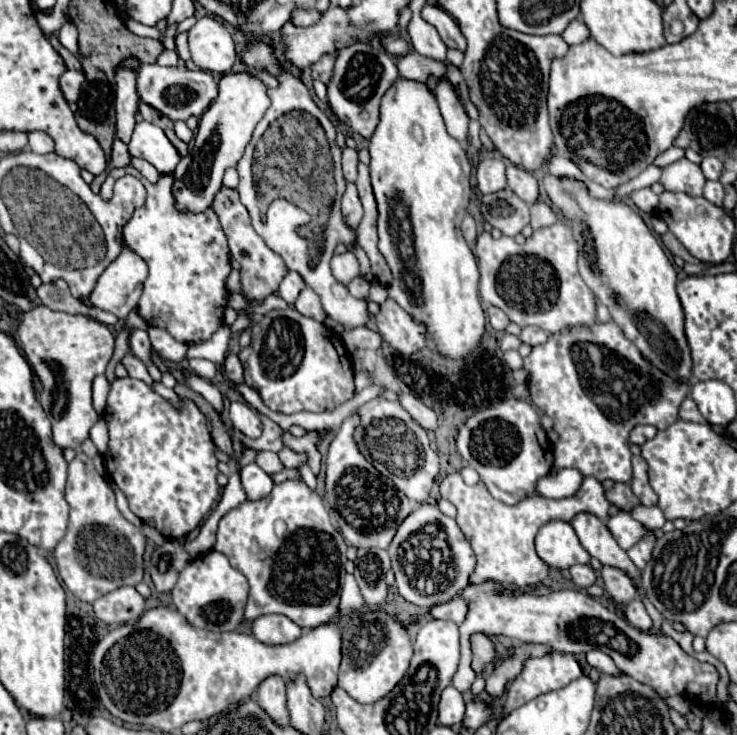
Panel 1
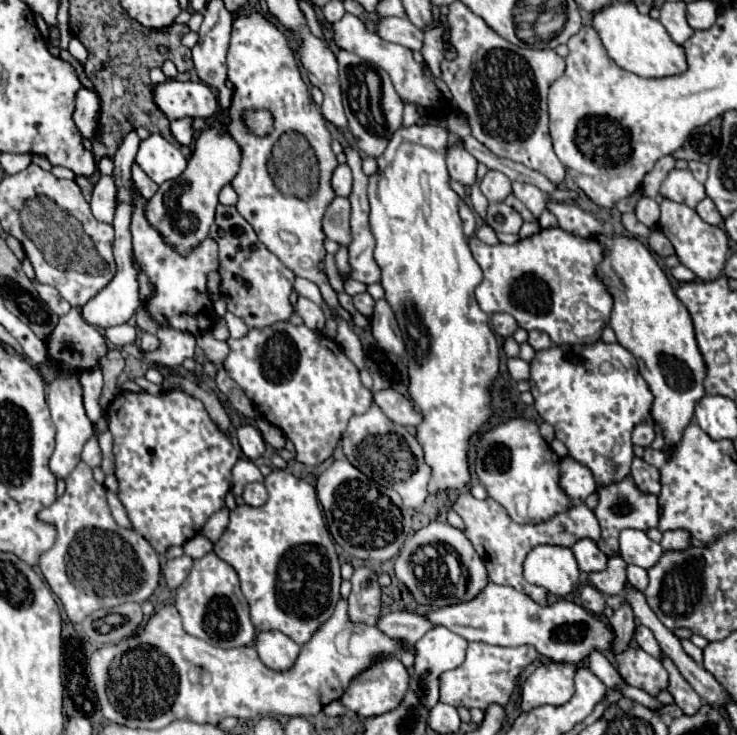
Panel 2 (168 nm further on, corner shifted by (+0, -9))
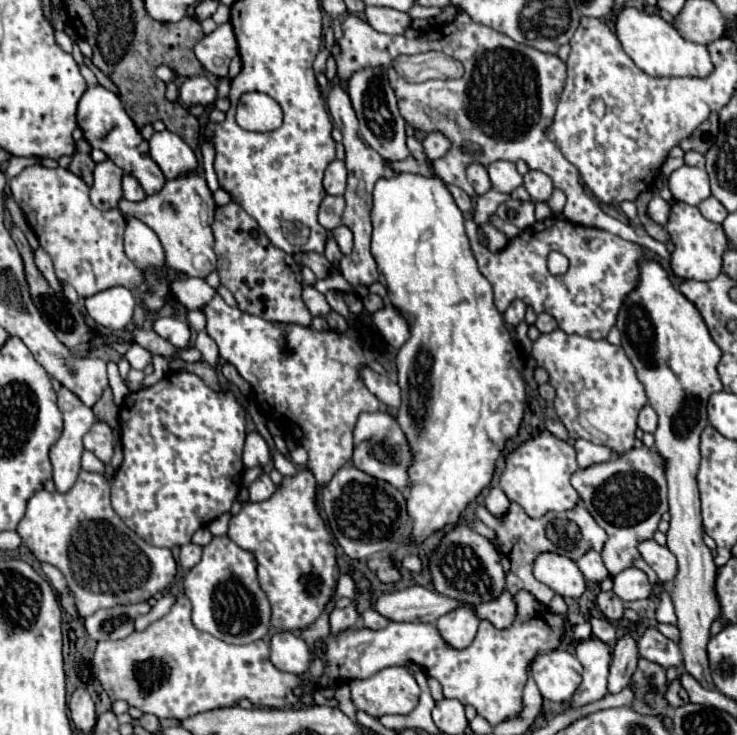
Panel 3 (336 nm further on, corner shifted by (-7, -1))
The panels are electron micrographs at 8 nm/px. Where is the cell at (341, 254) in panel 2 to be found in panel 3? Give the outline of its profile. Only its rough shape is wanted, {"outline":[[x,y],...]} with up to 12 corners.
{"outline":[[346,226],[334,230],[342,254],[352,252],[352,230]]}

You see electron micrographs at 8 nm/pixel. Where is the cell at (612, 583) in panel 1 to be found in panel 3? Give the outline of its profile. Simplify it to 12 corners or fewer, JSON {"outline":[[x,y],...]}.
{"outline":[[630,634],[616,640],[608,692],[628,686],[638,666],[638,644]]}

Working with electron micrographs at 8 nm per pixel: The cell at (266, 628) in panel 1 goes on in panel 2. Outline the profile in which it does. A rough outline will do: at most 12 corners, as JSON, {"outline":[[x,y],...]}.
{"outline":[[281,632],[255,640],[261,662],[277,672],[293,668],[299,644]]}

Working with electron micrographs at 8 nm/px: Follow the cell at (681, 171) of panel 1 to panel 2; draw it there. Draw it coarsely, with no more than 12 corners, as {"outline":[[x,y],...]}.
{"outline":[[671,170],[659,194],[695,208],[705,188],[689,170]]}

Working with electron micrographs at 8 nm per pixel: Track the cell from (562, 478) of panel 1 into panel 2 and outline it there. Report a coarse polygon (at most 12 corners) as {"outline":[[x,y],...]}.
{"outline":[[573,458],[561,462],[561,488],[573,500],[597,490],[593,472]]}

